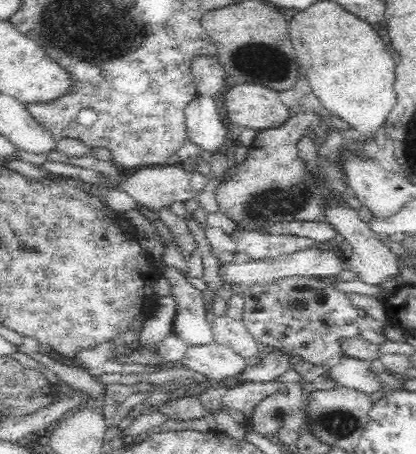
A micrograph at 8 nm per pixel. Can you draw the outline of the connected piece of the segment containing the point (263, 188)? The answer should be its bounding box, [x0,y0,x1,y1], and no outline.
[215,112,376,230]

